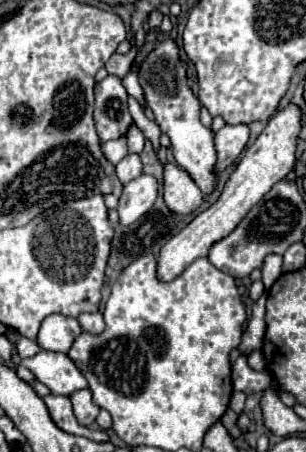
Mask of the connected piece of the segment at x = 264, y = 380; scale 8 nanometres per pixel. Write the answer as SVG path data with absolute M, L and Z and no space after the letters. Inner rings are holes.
M241 356L235 364L233 364L233 388L241 390L245 394L255 394L255 392L263 392L270 387L272 375L267 371L255 371L247 366L247 358Z

